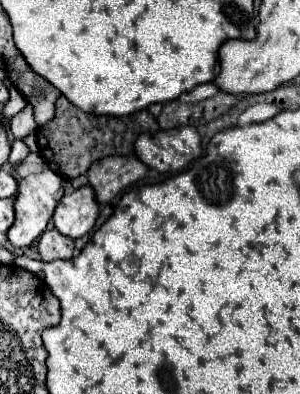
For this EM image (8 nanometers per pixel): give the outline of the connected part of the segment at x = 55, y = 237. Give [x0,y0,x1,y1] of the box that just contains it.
[39,228,73,262]

